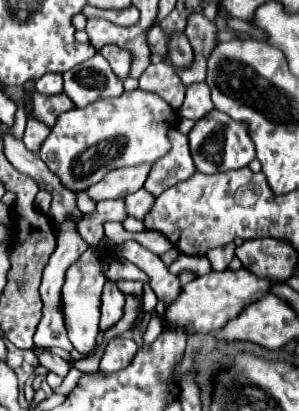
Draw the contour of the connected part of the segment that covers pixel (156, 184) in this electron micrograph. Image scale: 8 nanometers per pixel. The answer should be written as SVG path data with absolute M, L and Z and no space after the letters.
M174 127L168 131L168 139L172 143L170 151L154 163L152 173L148 175L148 181L144 183L144 189L152 193L154 197L170 189L172 185L190 179L196 171L192 165L190 149L188 149L188 137Z

